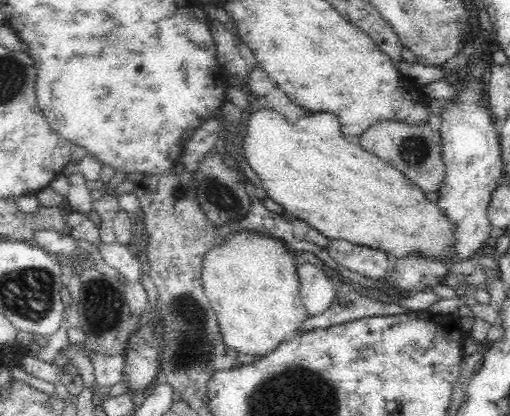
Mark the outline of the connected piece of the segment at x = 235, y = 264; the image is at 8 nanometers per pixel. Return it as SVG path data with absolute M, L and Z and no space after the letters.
M253 230L230 233L224 244L205 254L201 276L204 295L215 313L224 345L237 354L267 356L309 319L300 295L293 252L285 242Z

